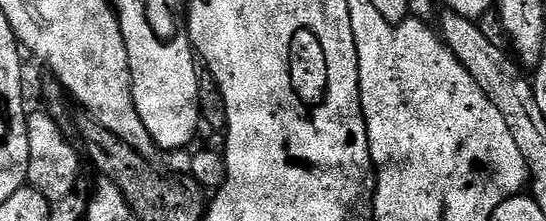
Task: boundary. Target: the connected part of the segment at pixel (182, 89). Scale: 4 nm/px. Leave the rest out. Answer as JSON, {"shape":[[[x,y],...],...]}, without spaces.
{"shape":[[[156,42],[148,50],[146,56],[134,54],[130,63],[136,108],[159,149],[182,148],[193,138],[198,124],[200,128],[196,54],[188,54],[184,48],[180,52],[176,48],[158,48]]]}

